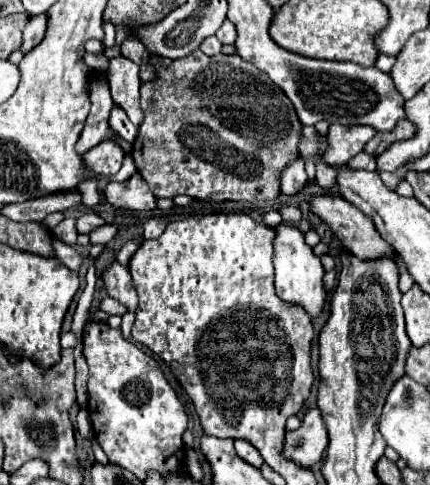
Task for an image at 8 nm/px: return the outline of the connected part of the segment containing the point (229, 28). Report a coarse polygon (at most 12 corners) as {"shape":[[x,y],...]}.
{"shape":[[225,19],[215,35],[221,43],[235,43],[235,25]]}

